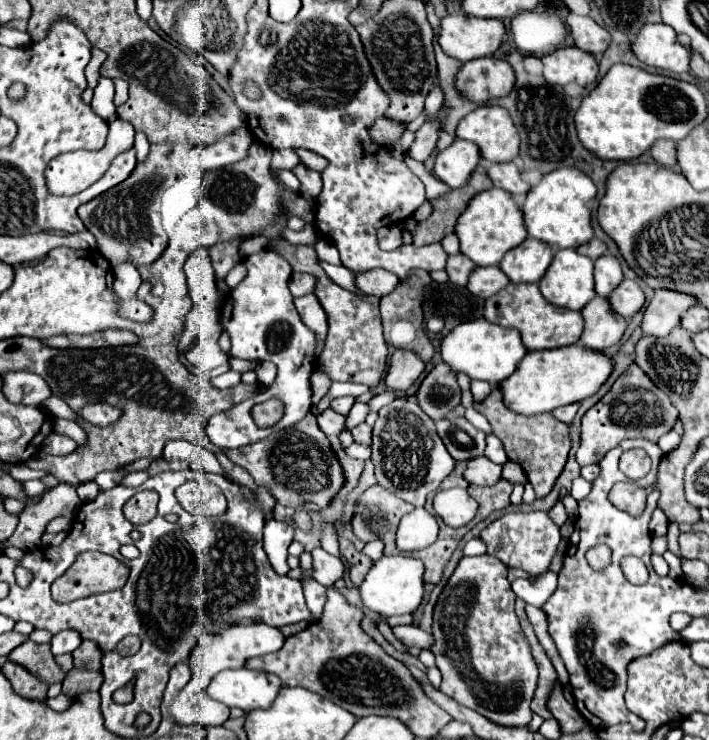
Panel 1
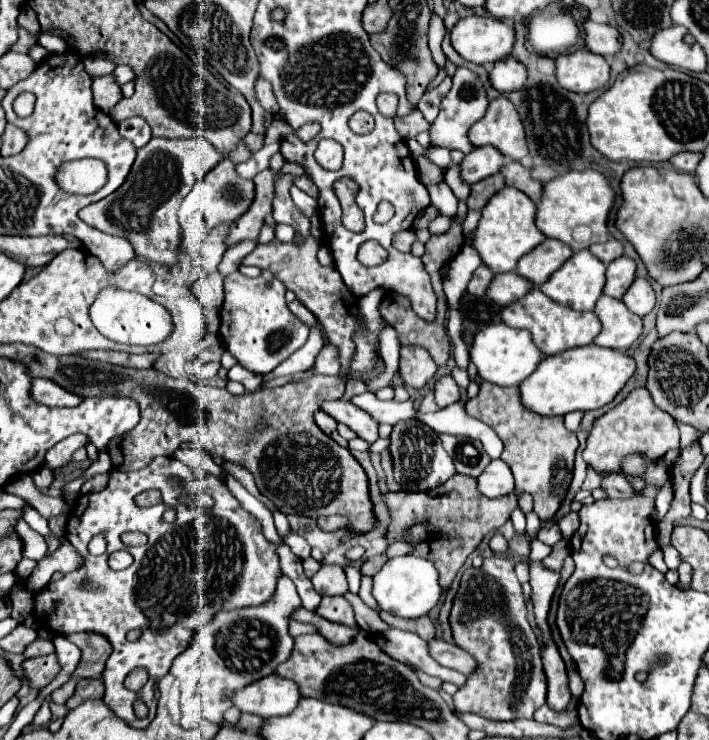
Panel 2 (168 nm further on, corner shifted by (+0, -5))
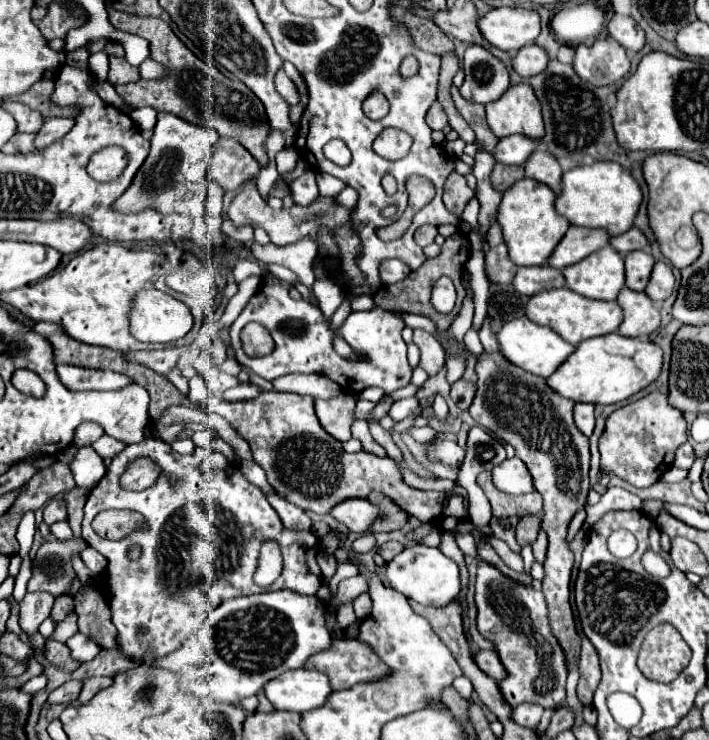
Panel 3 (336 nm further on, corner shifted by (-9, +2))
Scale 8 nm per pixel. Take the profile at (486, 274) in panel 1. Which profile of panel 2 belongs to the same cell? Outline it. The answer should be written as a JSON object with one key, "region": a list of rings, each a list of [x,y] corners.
{"region":[[[515,272],[509,274],[497,274],[493,278],[493,282],[489,284],[489,298],[495,300],[499,306],[507,306],[513,304],[515,300],[519,300],[521,296],[525,296],[535,284]]]}

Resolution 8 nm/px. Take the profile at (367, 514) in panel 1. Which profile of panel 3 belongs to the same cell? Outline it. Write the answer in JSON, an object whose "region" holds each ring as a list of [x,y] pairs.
{"region":[[[488,471],[478,477],[478,485],[484,489],[494,517],[522,517],[526,513],[542,515],[542,497],[538,491],[532,491],[528,495],[506,495],[492,485],[492,475]]]}

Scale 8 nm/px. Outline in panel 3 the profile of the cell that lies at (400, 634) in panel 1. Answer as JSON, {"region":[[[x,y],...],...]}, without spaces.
{"region":[[[478,649],[478,651],[474,653],[474,661],[476,661],[476,665],[478,665],[486,675],[490,675],[492,679],[500,681],[502,677],[506,677],[506,671],[504,671],[504,667],[502,667],[500,657],[496,655],[496,651],[492,651],[492,649]]]}

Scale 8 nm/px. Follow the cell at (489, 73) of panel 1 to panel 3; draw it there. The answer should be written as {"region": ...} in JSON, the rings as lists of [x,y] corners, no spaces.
{"region":[[[528,45],[524,49],[520,49],[514,57],[512,57],[512,69],[522,77],[534,77],[538,73],[542,73],[548,65],[548,55],[542,47],[538,45]]]}

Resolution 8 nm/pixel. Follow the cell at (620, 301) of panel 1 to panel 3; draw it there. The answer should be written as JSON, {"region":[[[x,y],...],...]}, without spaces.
{"region":[[[656,263],[644,291],[648,293],[648,297],[652,297],[652,301],[664,301],[670,297],[672,289],[674,289],[674,275],[670,267],[666,263]]]}

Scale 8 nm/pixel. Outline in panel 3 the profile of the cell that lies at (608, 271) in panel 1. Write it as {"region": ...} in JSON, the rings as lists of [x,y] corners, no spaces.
{"region":[[[630,251],[624,257],[626,265],[626,287],[632,291],[644,291],[648,279],[650,279],[650,265],[654,265],[654,259],[650,261],[648,251]]]}

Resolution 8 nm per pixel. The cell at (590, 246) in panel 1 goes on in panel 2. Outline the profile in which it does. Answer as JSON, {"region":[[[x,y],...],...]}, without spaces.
{"region":[[[611,238],[611,240],[603,242],[603,244],[595,244],[595,246],[591,246],[589,250],[591,250],[599,260],[603,260],[603,264],[609,264],[609,262],[613,262],[615,258],[623,256],[623,244],[621,244],[619,240],[615,240],[615,238]]]}

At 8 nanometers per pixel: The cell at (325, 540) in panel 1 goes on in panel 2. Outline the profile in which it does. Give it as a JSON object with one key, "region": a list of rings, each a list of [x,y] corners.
{"region":[[[350,565],[345,566],[344,570],[349,591],[353,592],[353,594],[357,594],[357,592],[359,592],[359,582],[361,582],[361,574],[359,574],[359,570],[355,570],[355,568]]]}

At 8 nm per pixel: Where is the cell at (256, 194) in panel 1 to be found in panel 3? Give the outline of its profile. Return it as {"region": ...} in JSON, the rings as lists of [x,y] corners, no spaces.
{"region":[[[220,139],[214,147],[212,171],[208,171],[208,179],[218,183],[224,191],[238,189],[252,171],[260,171],[258,161],[236,141]]]}

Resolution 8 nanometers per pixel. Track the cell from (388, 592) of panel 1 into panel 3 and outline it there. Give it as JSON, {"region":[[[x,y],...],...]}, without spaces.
{"region":[[[412,545],[398,553],[386,567],[388,585],[400,591],[404,597],[418,601],[428,607],[444,607],[460,593],[460,579],[458,579],[458,565],[448,559],[438,547],[424,547]]]}

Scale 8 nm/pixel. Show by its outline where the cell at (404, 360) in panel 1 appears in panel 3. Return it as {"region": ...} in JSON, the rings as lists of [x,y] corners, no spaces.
{"region":[[[414,329],[414,343],[420,349],[420,367],[432,377],[444,367],[444,349],[442,345],[426,331]]]}

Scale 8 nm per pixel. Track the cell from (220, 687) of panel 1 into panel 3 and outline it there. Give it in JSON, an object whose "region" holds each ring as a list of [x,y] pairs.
{"region":[[[308,669],[282,673],[264,687],[264,693],[274,709],[292,713],[306,713],[314,707],[320,707],[330,691],[328,677]]]}

